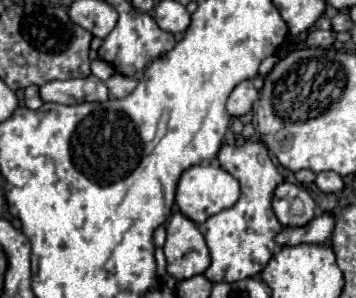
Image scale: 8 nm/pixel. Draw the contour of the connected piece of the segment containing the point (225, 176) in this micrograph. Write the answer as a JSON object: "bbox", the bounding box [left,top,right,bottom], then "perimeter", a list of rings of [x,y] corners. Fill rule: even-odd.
{"bbox":[176,164,240,224],"perimeter":[[[198,164],[198,166],[190,166],[180,176],[178,190],[176,190],[176,204],[184,216],[192,218],[196,224],[202,224],[210,216],[226,208],[232,208],[238,202],[238,196],[240,196],[240,188],[236,178],[232,178],[224,168],[216,164]]]}

